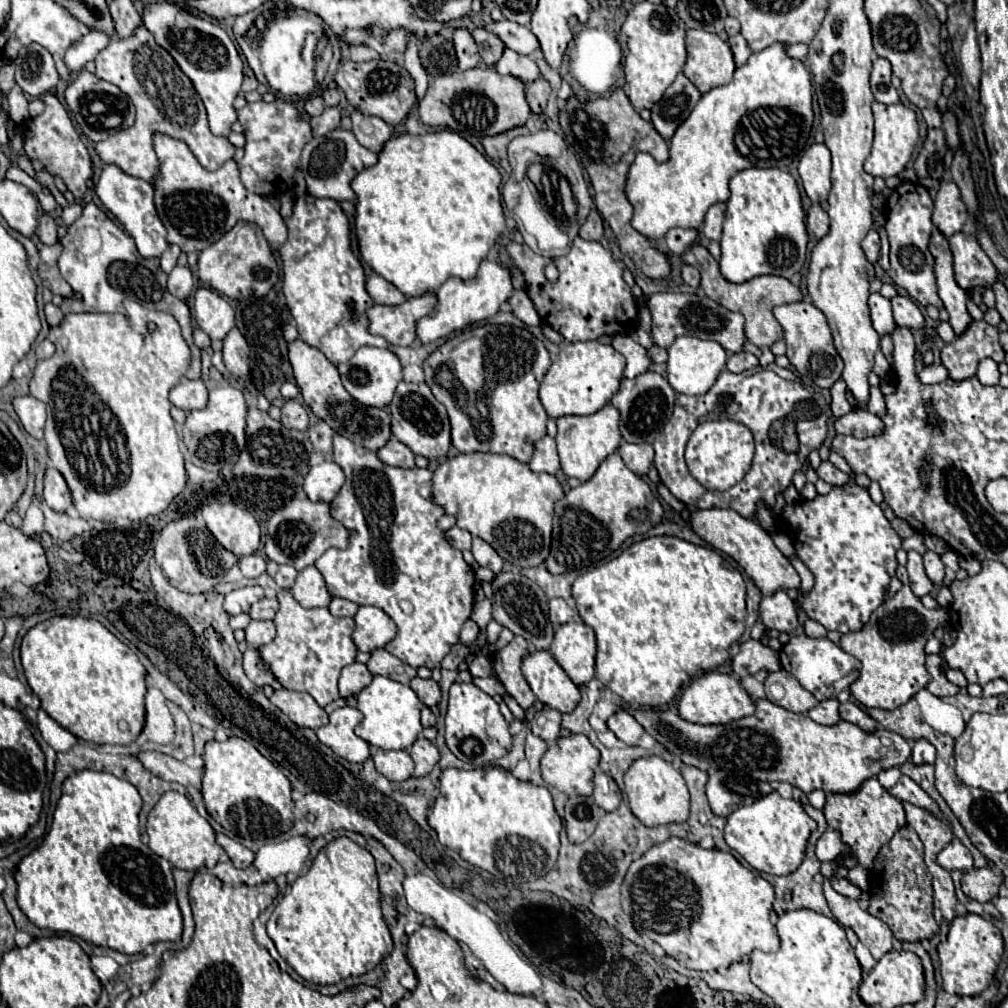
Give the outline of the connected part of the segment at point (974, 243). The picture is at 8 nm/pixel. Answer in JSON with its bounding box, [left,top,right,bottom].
[949,233,997,289]

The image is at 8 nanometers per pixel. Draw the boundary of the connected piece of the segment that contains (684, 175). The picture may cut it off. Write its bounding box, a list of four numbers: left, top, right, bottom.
[627,43,813,239]

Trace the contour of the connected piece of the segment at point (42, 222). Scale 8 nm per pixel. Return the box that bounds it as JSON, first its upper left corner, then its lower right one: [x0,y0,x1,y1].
[37,213,57,245]

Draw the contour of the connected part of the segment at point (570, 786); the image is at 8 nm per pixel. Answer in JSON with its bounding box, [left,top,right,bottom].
[541,735,599,795]

